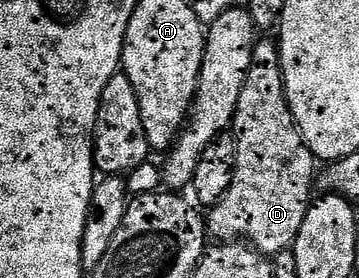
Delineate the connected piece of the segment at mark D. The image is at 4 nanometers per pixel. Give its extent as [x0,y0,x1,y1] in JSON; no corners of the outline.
[205,39,316,258]

